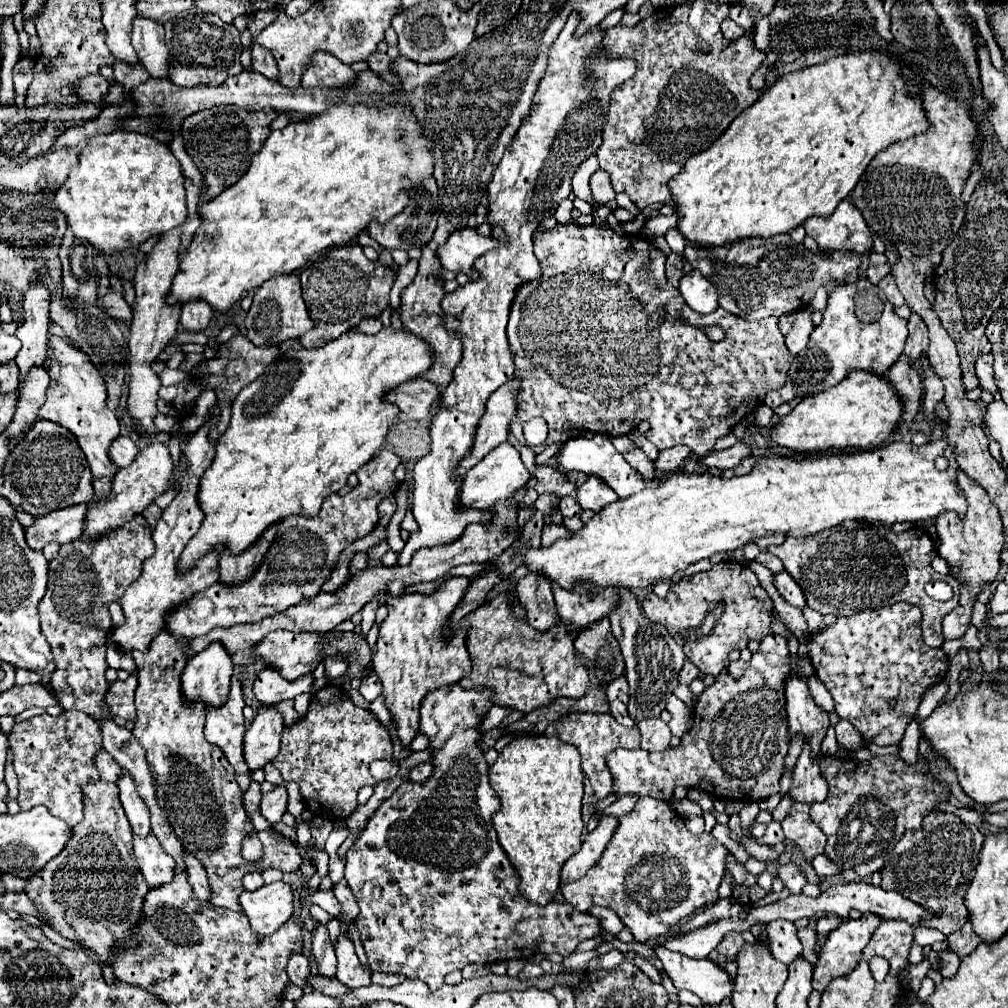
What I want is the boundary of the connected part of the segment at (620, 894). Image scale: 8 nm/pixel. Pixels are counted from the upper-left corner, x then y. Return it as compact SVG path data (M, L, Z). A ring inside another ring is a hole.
M641 797L631 813L619 817L619 825L599 861L587 871L585 877L561 887L561 893L565 901L581 913L587 913L595 905L613 909L621 917L621 921L633 931L635 941L645 943L649 939L667 935L667 931L683 917L703 909L705 905L713 905L719 899L717 891L725 875L727 853L727 847L721 845L711 833L701 833L701 837L689 833L685 821L669 809L667 801Z

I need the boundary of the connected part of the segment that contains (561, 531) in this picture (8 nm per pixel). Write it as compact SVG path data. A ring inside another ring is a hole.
M549 523L549 525L545 525L545 529L543 529L541 545L543 545L543 547L549 547L549 545L553 545L557 539L569 539L569 537L573 537L573 531L567 529L563 523L561 523L561 525Z

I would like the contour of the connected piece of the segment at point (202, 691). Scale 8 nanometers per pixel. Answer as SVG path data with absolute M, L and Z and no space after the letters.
M213 641L203 651L193 655L183 669L181 689L187 697L201 699L207 705L223 705L229 695L233 661L221 641Z

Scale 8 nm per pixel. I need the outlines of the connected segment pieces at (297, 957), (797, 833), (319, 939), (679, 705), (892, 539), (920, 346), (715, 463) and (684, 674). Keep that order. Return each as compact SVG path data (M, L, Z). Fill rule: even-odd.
M291 953L289 963L287 963L287 975L289 981L299 985L303 989L303 993L309 993L309 985L305 985L305 975L309 975L309 961L305 955L301 953Z
M795 803L791 807L791 813L781 821L785 837L797 843L807 863L811 863L813 857L821 855L827 843L825 833L811 821L809 807L809 803Z
M317 923L315 931L313 931L311 949L313 949L313 955L317 957L319 973L325 975L325 977L335 977L335 965L337 965L335 949L333 949L333 945L329 941L329 931L327 931L327 927L323 923Z
M675 695L667 697L667 711L671 713L671 721L667 723L675 737L683 737L691 727L691 709L677 699Z
M843 521L825 533L817 533L805 539L787 537L781 545L771 545L769 553L777 555L785 571L799 583L807 597L807 605L821 615L855 615L865 609L877 609L907 601L923 611L923 639L929 647L941 647L941 621L957 605L961 583L953 587L951 601L935 601L925 593L925 583L939 577L931 561L937 557L935 545L927 531L913 527L903 533L895 533L883 523L869 521Z
M913 313L909 317L909 337L907 337L909 363L915 363L921 357L921 353L925 353L927 345L929 345L929 341L927 341L927 327L921 321L921 317Z
M737 441L733 447L725 449L725 451L713 451L707 457L703 457L701 461L707 467L717 467L717 469L733 469L737 467L745 457L751 455L751 445L745 441Z
M687 661L687 663L683 665L683 669L679 671L679 683L689 685L689 681L693 681L695 677L699 677L699 669L697 669L691 661Z

